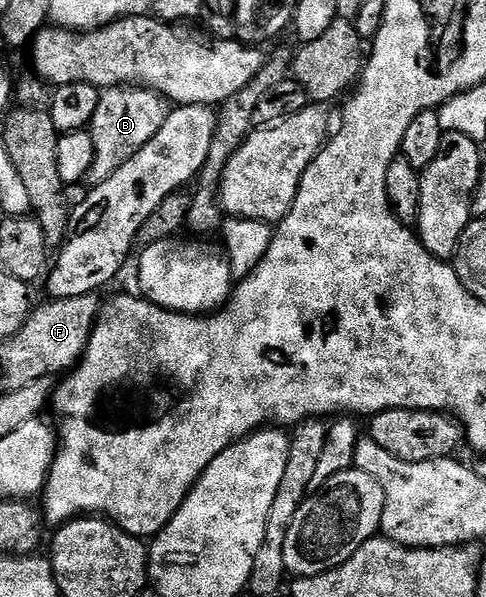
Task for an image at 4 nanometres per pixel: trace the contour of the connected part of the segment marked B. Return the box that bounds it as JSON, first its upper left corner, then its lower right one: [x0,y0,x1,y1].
[88,86,171,183]

